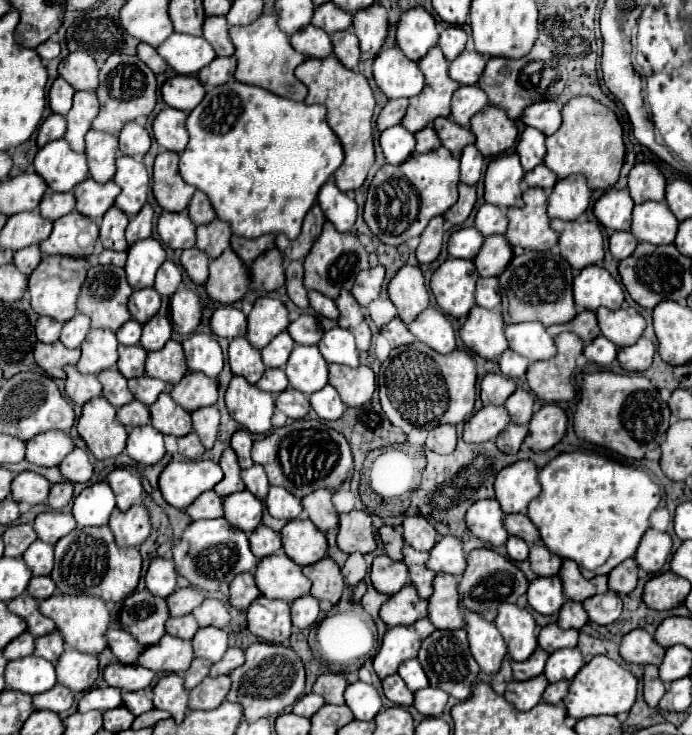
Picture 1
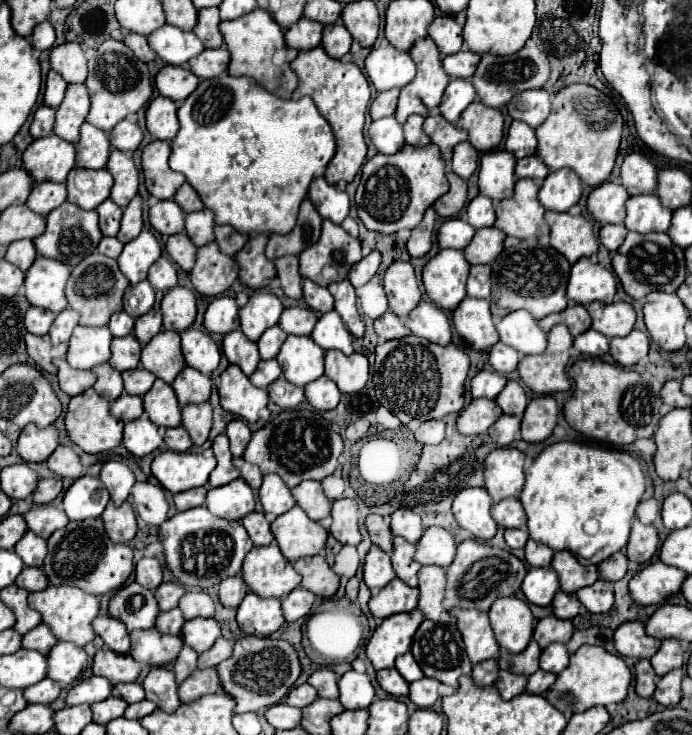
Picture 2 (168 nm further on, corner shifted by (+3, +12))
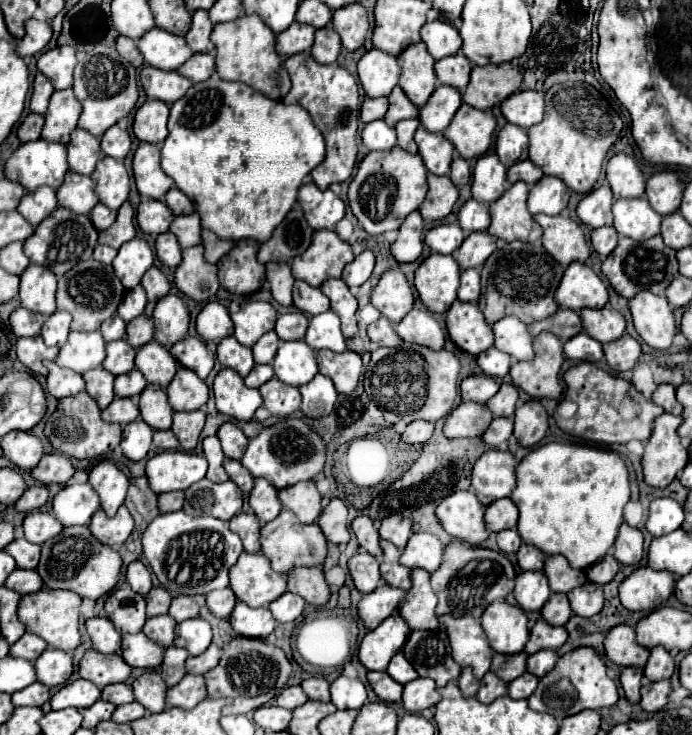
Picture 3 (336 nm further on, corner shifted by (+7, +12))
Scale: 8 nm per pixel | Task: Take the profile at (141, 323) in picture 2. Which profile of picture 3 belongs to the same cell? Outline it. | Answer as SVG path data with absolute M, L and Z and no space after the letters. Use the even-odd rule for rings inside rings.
M141 314L127 324L127 342L133 348L141 348L149 340L153 340L153 320L149 316Z

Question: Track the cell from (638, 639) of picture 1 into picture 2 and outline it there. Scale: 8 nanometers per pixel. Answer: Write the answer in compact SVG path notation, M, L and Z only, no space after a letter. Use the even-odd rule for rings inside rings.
M635 620L635 622L625 622L615 630L615 648L621 656L627 658L651 658L661 642L657 638L647 636L645 626Z

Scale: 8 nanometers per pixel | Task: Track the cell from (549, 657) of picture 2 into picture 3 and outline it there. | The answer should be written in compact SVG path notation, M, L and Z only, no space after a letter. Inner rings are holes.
M541 650L541 652L535 652L527 658L527 672L535 674L535 676L545 676L547 672L553 670L555 662L557 662L559 654L555 650Z

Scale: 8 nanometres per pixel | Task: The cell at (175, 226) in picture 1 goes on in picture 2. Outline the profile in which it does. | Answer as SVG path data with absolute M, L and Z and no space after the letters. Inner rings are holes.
M173 200L155 202L149 208L149 222L159 234L179 234L185 228L185 212Z

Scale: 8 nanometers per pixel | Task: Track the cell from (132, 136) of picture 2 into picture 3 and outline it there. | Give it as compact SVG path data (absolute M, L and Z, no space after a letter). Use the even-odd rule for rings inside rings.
M111 126L103 136L101 136L101 148L107 156L123 160L129 150L131 150L131 136L127 130L119 126Z

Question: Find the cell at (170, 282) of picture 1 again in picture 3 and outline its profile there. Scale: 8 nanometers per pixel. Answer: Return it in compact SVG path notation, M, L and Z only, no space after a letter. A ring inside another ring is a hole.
M151 266L145 272L145 276L141 280L141 286L145 288L149 300L159 300L165 294L169 294L169 290L171 290L171 282L167 280L167 276L157 266Z

